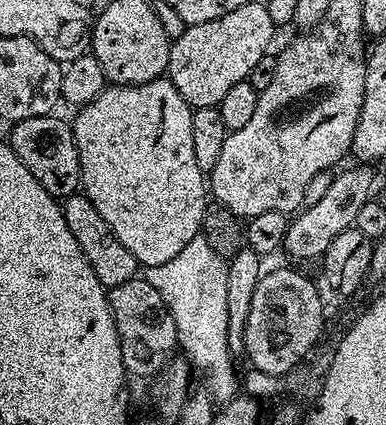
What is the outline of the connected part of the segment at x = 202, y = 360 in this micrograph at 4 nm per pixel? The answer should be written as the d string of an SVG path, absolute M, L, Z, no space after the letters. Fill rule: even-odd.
M200 237L189 241L173 261L165 261L165 265L156 267L143 267L141 277L161 293L161 297L167 300L167 308L171 310L173 321L177 325L177 337L179 347L185 356L188 364L205 379L205 390L208 391L216 404L222 405L240 394L239 371L235 368L236 356L232 355L229 349L229 313L225 305L225 281L224 272L215 271L215 251L216 244L210 243L206 237Z

